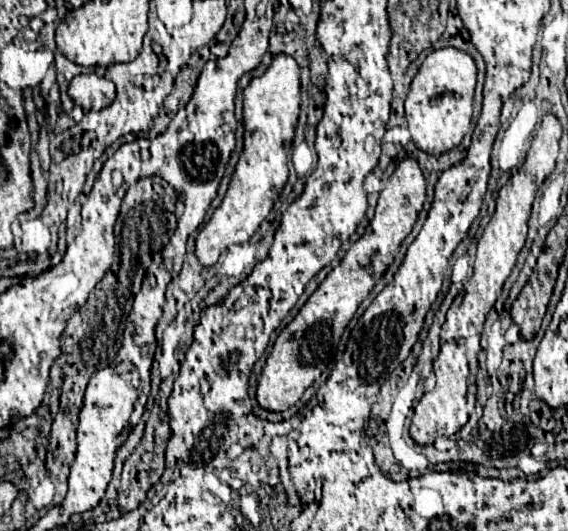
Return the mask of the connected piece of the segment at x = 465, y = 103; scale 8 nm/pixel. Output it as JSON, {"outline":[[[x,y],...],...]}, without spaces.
{"outline":[[[445,47],[427,55],[417,75],[413,77],[411,89],[405,99],[405,119],[417,149],[429,155],[441,155],[461,143],[471,123],[475,81],[477,67],[465,51]]]}

